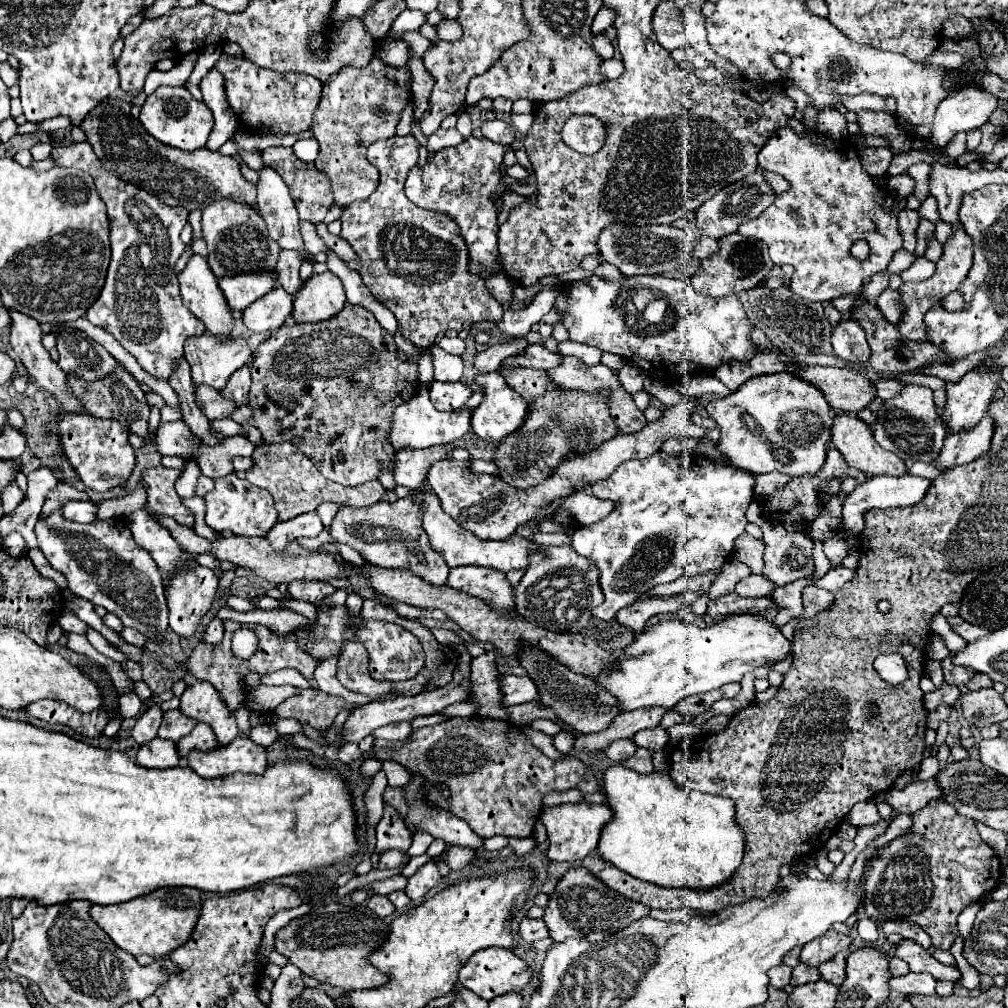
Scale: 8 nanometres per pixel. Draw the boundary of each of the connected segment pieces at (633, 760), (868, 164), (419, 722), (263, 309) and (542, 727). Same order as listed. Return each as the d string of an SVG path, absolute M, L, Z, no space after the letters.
M637 748L637 752L635 752L627 762L623 762L623 766L631 768L631 770L635 770L635 772L651 772L651 770L653 770L651 756L653 756L651 750Z
M873 146L873 148L863 148L859 152L859 160L861 160L861 166L865 172L869 172L869 176L877 178L877 176L883 176L887 172L893 154L889 147Z
M435 714L431 716L415 718L410 722L410 724L412 725L413 729L416 730L424 726L433 726L448 719L449 718L444 715Z
M275 286L269 294L243 310L243 322L253 332L275 332L291 316L293 296Z
M535 720L535 722L531 722L531 728L543 732L543 734L547 734L547 736L555 736L555 734L561 730L559 724L553 722L553 720Z

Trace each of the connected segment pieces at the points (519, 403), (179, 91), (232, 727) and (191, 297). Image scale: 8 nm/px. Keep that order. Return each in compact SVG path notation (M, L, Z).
M499 372L479 374L479 376L475 376L475 382L479 384L479 388L483 392L483 400L471 414L471 430L487 442L499 442L501 438L515 432L525 422L529 406L517 392L513 392L509 386L505 386L505 380L501 378Z
M161 86L153 94L147 96L139 114L145 130L155 136L159 142L167 146L175 146L181 150L199 150L207 144L207 138L213 130L213 112L199 100L195 100L183 86Z
M185 674L183 680L187 688L181 696L179 710L185 716L209 726L217 738L217 748L223 748L233 742L239 736L237 722L221 700L219 692L209 682L197 680L191 674Z
M191 254L187 266L179 274L179 286L181 286L183 304L207 326L207 332L211 332L213 336L219 336L219 338L229 338L229 332L231 332L235 318L233 318L233 312L229 310L229 306L225 304L225 296L221 294L221 290L217 286L217 278L209 270L205 256Z

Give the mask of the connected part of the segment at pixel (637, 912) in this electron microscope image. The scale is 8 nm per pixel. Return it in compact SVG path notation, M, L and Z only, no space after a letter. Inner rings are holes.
M573 866L563 878L559 878L555 890L549 894L549 904L545 908L543 920L549 930L549 936L557 942L563 942L567 938L589 938L589 942L595 942L605 938L607 934L615 934L617 930L627 928L639 918L649 916L649 912L649 906L621 896L619 892L597 880L595 874L591 874L589 870Z

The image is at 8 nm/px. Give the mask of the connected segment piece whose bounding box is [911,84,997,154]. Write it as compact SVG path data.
M961 86L957 92L949 94L939 106L937 106L937 112L935 112L935 120L933 120L933 130L929 134L929 138L925 140L919 140L919 138L913 138L911 140L911 150L917 152L917 150L935 150L935 152L941 152L945 154L945 148L951 144L951 140L955 138L957 132L969 132L973 128L979 128L983 126L989 116L997 110L997 98L993 94L987 94L985 90L981 90L979 86Z

